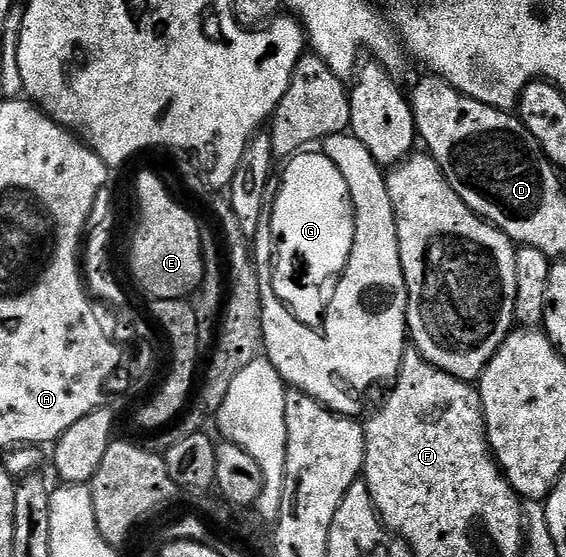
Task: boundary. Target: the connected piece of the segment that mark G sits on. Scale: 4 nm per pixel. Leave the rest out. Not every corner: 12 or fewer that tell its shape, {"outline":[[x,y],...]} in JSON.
{"outline":[[305,150],[270,204],[273,299],[328,332],[360,211]]}

